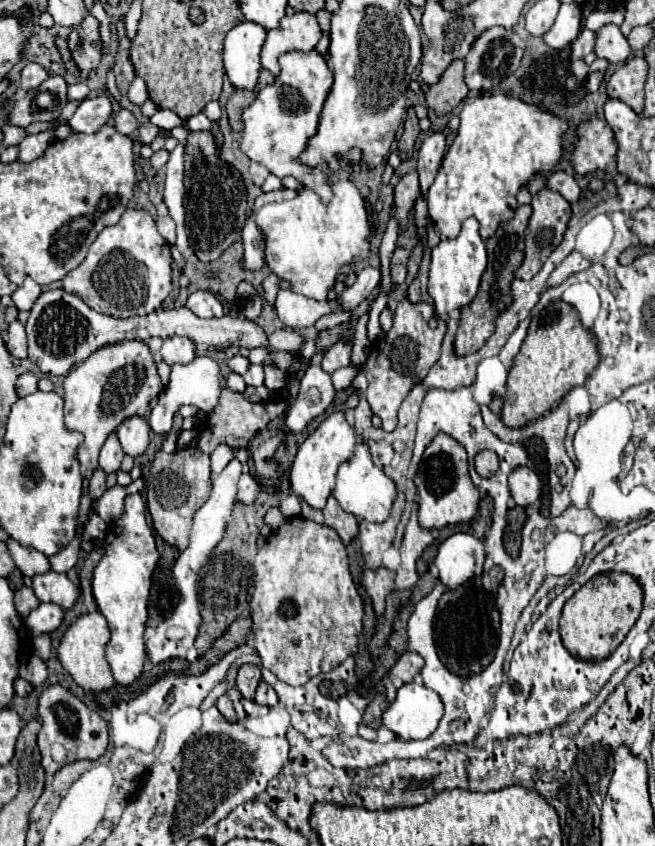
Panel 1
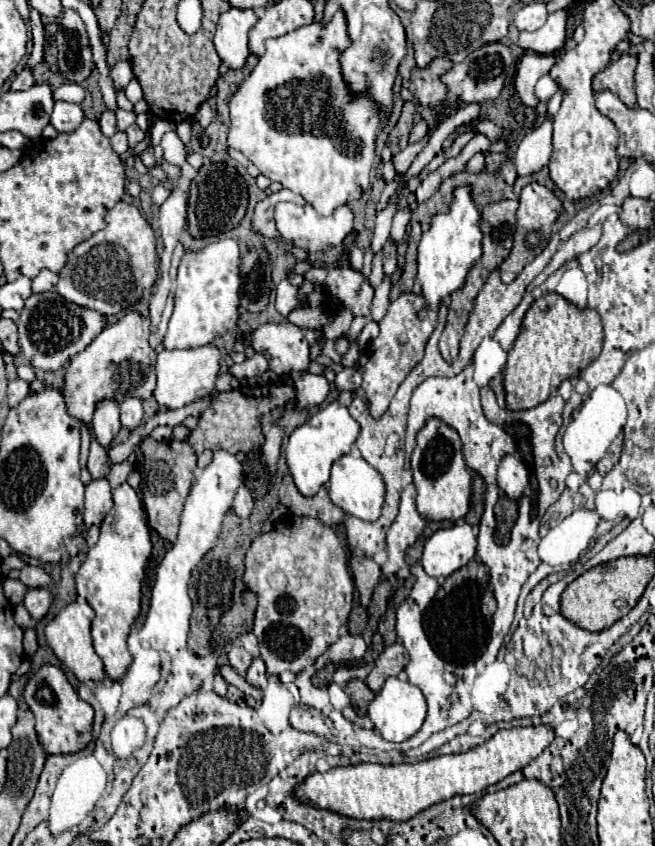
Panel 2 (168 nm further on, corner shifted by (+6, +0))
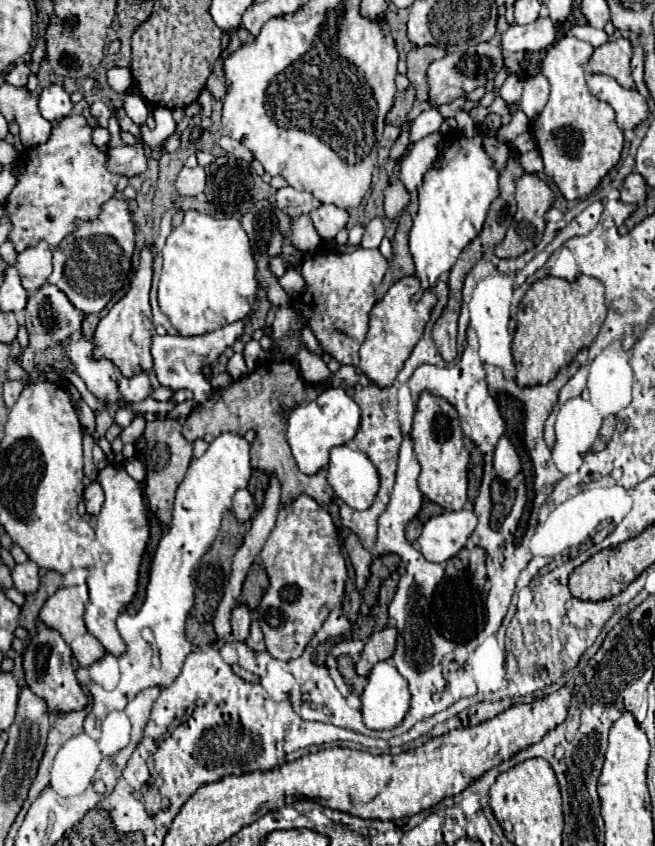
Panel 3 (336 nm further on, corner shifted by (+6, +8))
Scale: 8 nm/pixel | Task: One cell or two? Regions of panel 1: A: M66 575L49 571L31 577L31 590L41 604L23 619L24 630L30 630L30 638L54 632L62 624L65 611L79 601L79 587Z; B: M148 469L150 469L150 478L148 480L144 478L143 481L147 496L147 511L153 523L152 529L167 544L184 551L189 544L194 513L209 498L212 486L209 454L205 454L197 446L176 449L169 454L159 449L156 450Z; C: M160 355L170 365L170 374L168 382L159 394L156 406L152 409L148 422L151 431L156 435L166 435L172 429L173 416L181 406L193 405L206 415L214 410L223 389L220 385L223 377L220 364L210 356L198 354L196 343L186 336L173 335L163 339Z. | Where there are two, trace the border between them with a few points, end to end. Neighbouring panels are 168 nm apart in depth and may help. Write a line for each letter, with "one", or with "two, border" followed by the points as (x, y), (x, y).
A: two, border (41, 603), (43, 601), (52, 601), (57, 603), (64, 611)
B: one
C: two, border (197, 353), (188, 363), (172, 363), (170, 365)

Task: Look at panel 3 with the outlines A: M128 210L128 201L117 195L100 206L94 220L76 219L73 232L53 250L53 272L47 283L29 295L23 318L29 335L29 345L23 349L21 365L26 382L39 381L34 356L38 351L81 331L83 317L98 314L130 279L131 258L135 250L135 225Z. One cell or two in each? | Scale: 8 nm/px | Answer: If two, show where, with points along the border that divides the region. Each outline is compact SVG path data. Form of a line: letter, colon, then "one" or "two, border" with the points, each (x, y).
A: two, border (47, 283), (55, 285), (67, 297), (70, 303), (84, 315)

